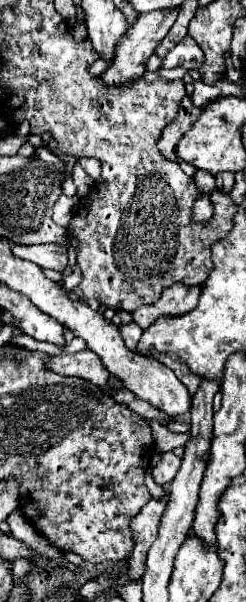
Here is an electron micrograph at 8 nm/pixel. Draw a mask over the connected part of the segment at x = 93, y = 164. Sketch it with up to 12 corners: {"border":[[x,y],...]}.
{"border":[[94,158],[79,162],[93,181],[100,178],[102,167]]}

